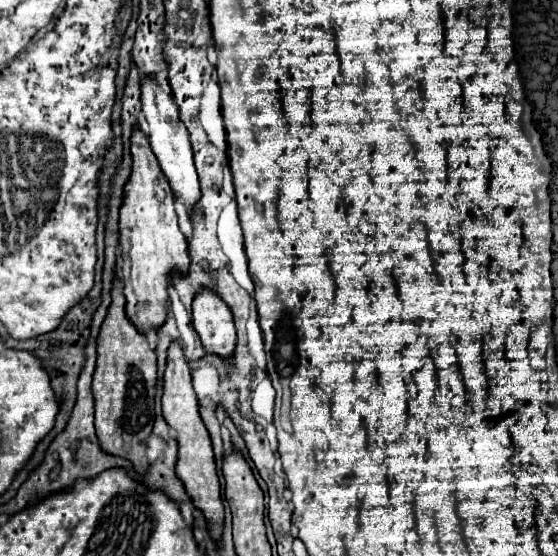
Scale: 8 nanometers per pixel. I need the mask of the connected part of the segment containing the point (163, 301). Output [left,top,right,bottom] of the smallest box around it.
[119,126,189,330]

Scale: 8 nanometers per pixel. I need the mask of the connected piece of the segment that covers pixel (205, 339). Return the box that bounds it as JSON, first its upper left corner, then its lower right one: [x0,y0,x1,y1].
[193,288,237,356]

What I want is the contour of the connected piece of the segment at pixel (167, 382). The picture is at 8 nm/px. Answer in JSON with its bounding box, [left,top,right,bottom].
[163,340,223,524]

